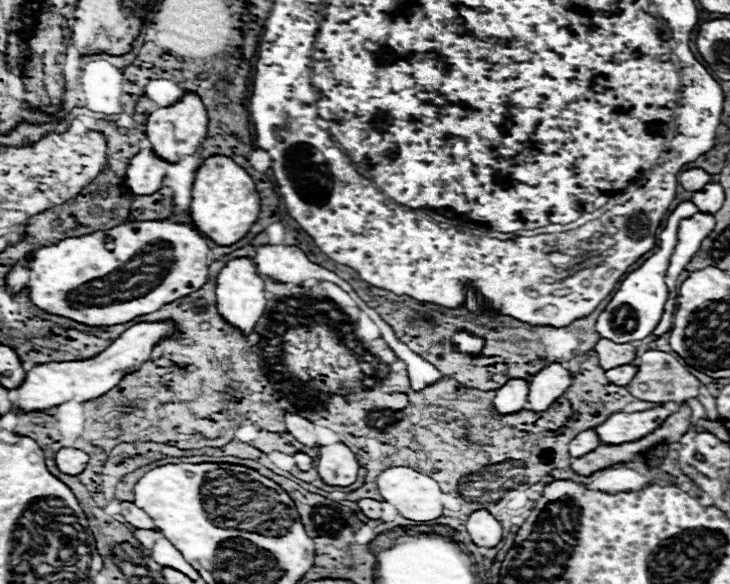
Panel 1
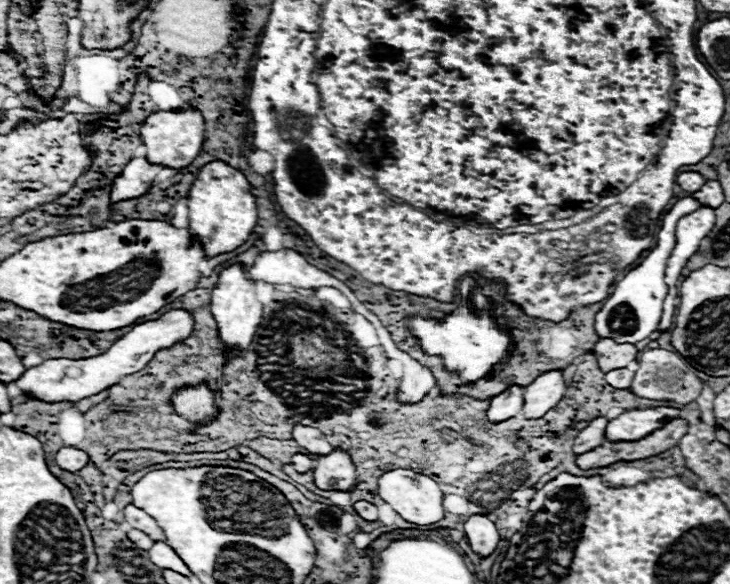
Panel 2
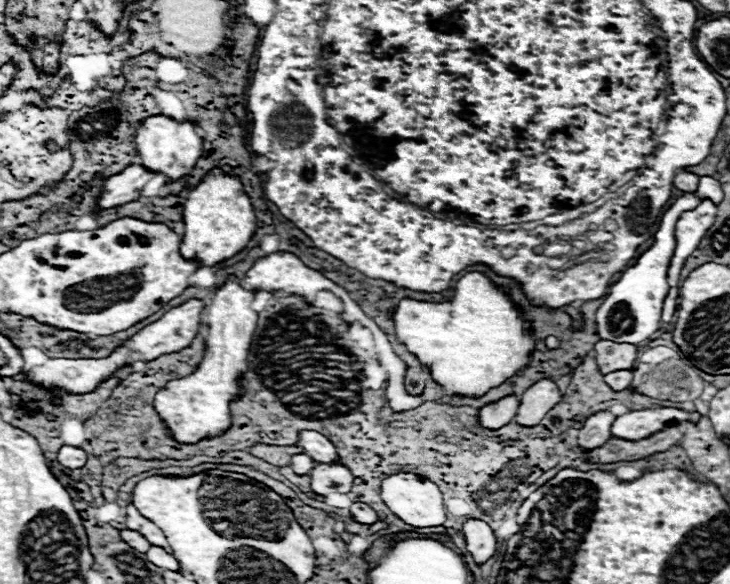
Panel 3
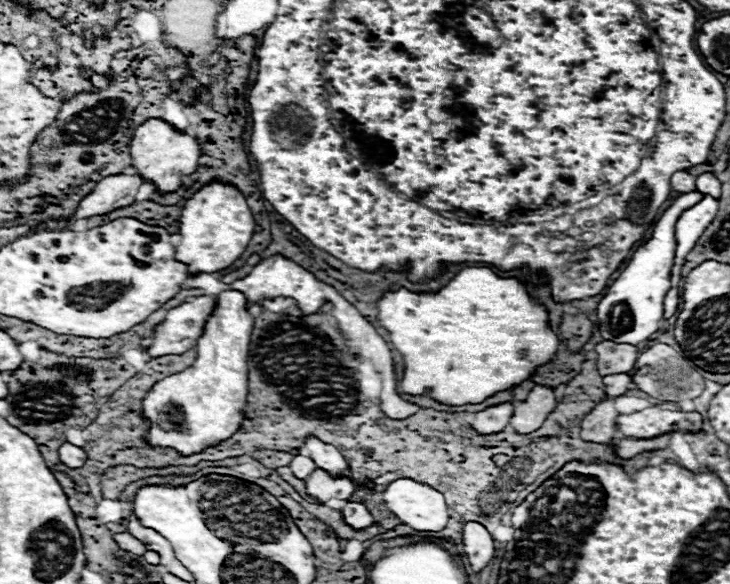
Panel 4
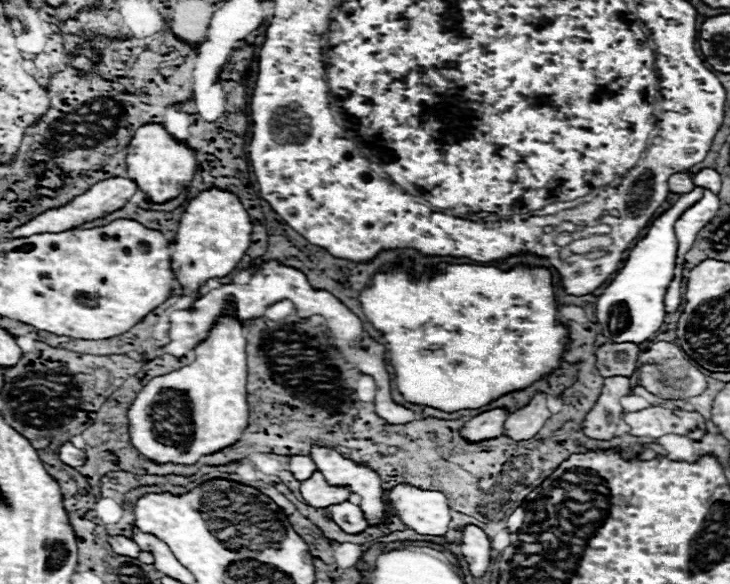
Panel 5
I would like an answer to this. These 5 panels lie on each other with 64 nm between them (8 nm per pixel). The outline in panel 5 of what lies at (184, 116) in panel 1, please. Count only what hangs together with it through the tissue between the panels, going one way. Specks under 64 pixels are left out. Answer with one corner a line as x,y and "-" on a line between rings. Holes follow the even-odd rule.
146,124
136,130
128,144
128,154
126,154
126,170
132,182
136,182
138,190
146,194
148,202
154,204
164,204
168,200
174,200
180,190
186,188
186,184
192,180
194,170
196,170
196,160
194,152
170,138
170,134
160,126
160,124

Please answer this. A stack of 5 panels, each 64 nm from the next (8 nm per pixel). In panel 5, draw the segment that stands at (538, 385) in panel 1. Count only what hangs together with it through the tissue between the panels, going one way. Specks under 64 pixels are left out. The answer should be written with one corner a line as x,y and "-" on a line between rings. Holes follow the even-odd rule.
536,394
528,406
508,414
504,422
504,436
512,440
530,440
540,432
548,418
550,412
546,408
546,394

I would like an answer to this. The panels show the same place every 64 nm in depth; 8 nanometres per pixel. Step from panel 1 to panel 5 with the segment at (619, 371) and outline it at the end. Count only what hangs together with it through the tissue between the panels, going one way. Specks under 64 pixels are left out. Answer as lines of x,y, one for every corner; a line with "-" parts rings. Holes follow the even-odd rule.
626,376
604,378
602,394
600,394
596,406
586,414
586,418
582,422
584,434
594,440
612,440
616,436
618,422
624,416
620,398
628,396
630,392
632,392
630,378
626,378

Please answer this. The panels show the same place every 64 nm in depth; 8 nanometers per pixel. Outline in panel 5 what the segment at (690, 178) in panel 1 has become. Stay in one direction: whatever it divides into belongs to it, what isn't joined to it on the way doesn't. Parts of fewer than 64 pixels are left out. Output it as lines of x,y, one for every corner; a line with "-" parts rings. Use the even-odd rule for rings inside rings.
678,172
678,174
672,174
670,176
670,186
668,188
674,194
684,194
684,192
688,192
688,190
694,188
694,182
692,182
692,178
688,174

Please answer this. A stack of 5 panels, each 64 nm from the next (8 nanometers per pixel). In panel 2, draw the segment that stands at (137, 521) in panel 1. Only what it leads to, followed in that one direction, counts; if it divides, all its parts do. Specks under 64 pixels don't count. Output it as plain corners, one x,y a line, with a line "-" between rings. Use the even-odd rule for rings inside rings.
128,504
124,508
124,518
126,518
126,524
130,524
130,528
136,528
144,534
148,534
154,542
166,542
166,536
164,532
158,528
156,520
150,518
148,514
144,514
144,510
136,508
134,504

